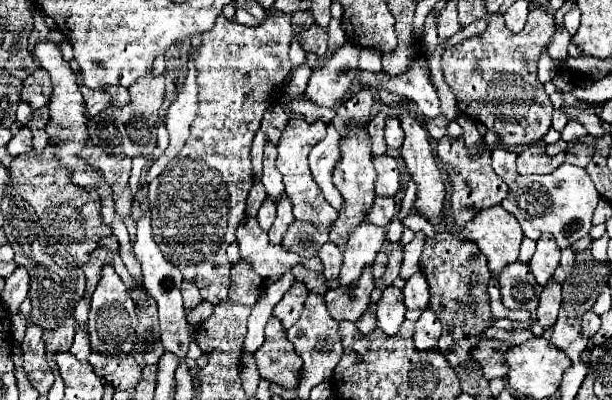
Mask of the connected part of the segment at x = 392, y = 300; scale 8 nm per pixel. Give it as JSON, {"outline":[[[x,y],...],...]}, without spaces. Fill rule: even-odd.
{"outline":[[[386,287],[386,291],[382,293],[382,299],[378,301],[378,327],[386,333],[386,335],[394,335],[398,331],[398,327],[404,321],[404,301],[402,301],[402,291],[396,287]]]}

